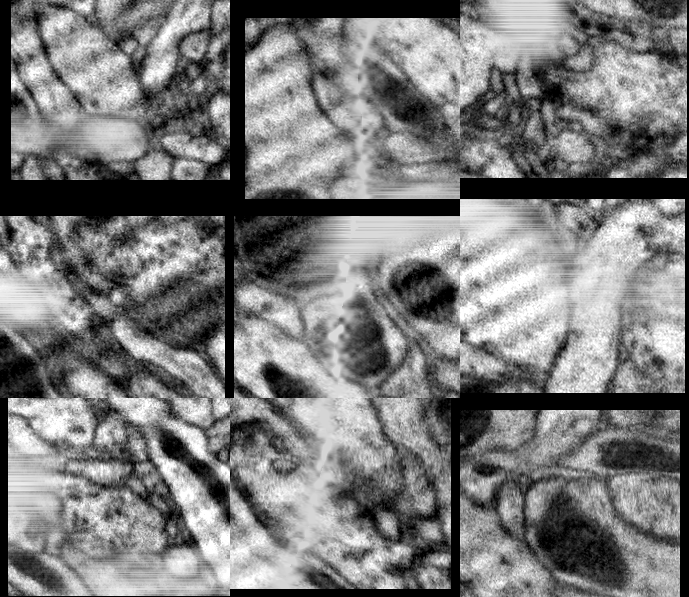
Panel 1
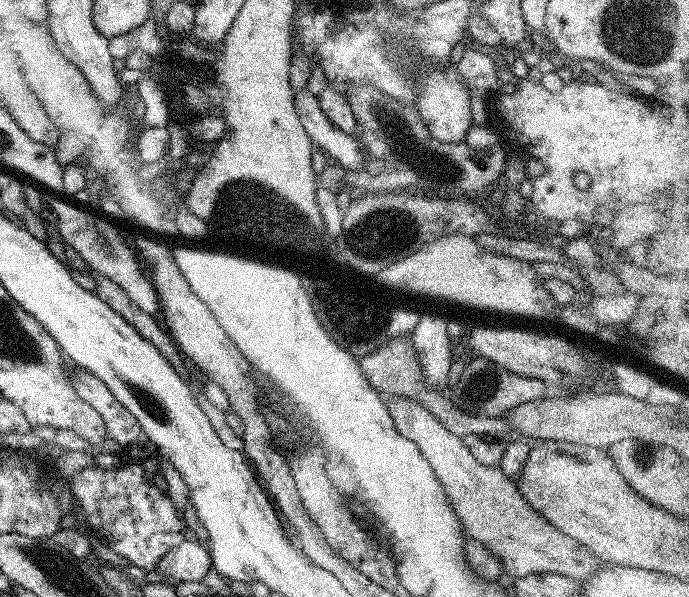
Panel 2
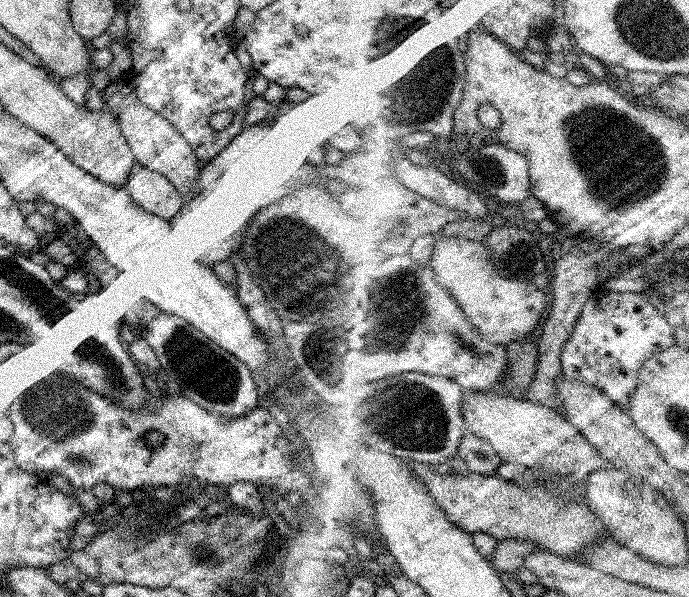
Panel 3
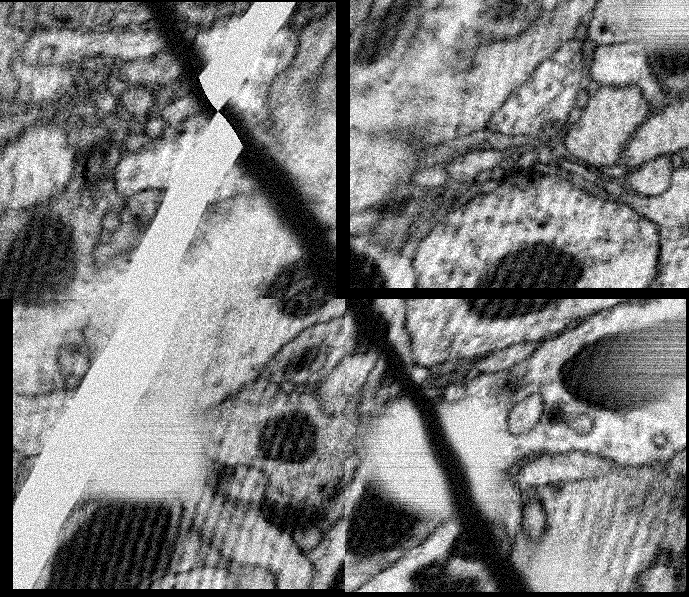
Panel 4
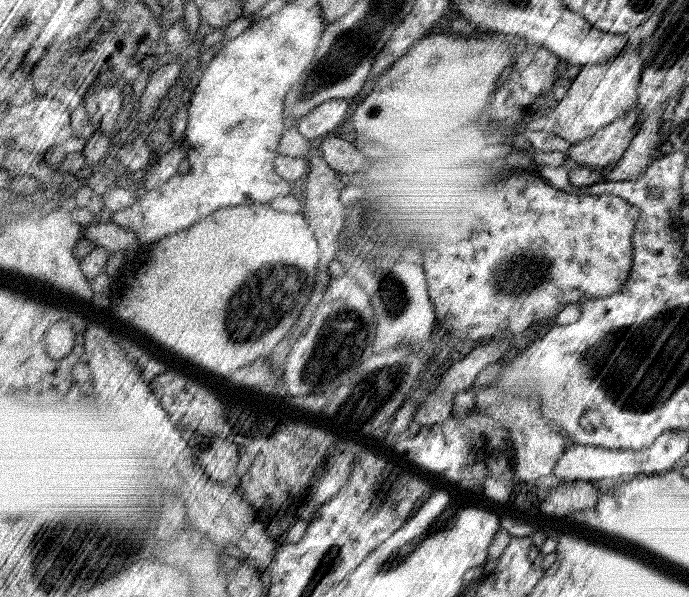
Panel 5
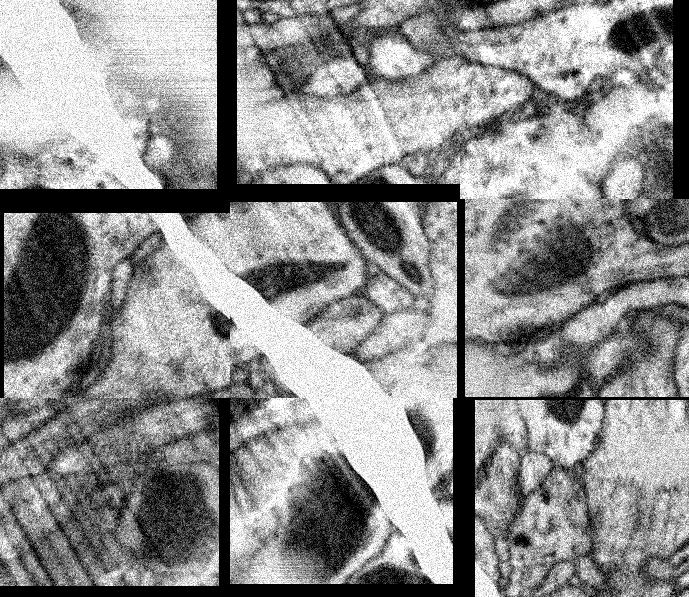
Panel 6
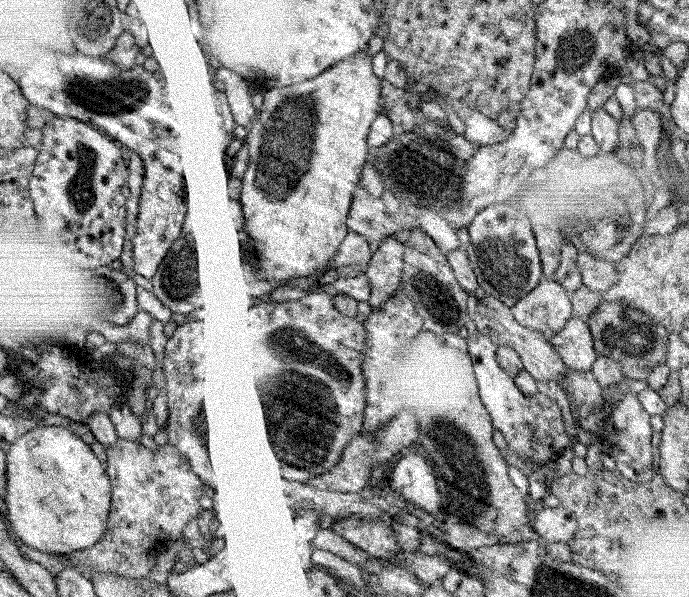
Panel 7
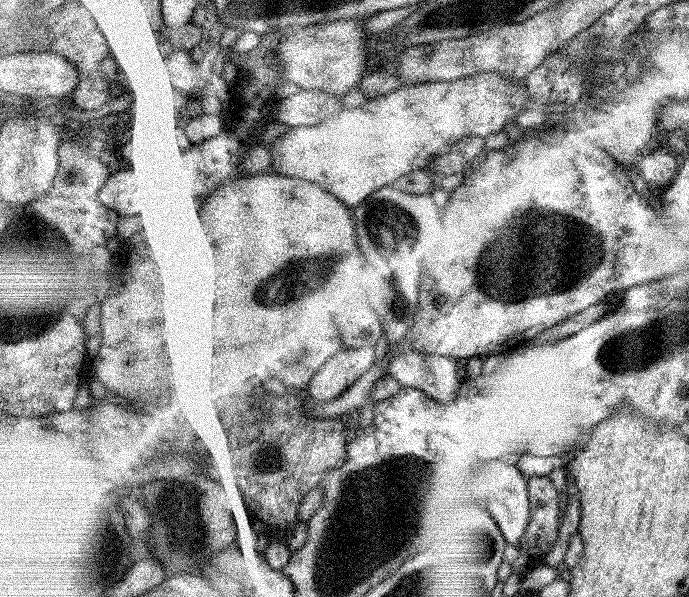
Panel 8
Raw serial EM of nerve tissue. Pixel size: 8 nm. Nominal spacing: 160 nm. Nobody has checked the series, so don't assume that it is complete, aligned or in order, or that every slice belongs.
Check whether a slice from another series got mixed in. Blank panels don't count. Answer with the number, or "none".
7

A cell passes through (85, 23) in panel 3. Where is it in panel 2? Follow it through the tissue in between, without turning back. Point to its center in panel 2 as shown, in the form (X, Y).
(123, 8)

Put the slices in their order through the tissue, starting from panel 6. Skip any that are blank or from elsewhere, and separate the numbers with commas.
6, 8, 4, 5, 1, 2, 3

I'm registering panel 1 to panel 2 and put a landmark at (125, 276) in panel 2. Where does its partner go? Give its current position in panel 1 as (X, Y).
(105, 310)

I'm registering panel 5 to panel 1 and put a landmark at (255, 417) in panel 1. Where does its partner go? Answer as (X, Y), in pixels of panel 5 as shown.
(415, 436)

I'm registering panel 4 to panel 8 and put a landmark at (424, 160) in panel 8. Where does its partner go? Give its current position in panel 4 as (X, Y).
(389, 199)

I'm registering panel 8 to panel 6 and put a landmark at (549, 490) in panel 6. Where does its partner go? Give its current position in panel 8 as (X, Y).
(544, 490)

